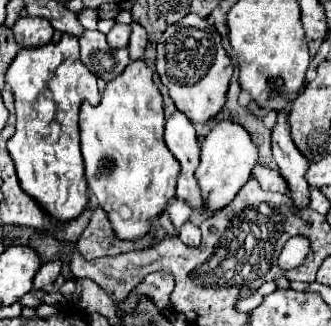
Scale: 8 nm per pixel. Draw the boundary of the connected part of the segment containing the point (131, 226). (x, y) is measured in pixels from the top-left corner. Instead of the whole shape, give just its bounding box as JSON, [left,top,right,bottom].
[79,62,179,240]

